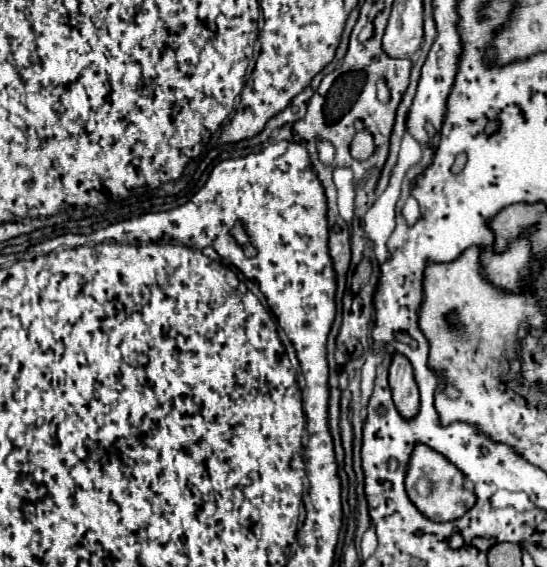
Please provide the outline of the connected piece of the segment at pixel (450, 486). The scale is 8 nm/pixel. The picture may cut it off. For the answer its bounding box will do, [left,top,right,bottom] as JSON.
[406,444,476,522]

